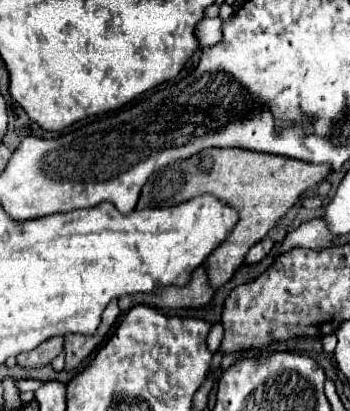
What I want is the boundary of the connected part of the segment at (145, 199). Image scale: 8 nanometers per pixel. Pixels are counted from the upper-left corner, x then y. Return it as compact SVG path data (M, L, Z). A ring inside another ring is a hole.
M204 149L184 163L172 163L156 171L142 187L136 209L180 205L198 195L214 195L238 213L238 223L230 235L210 253L204 261L208 271L208 283L216 291L222 287L234 271L242 265L248 249L266 237L280 217L298 201L298 197L312 185L324 181L330 175L328 165L312 165L280 155L254 153L246 149Z

